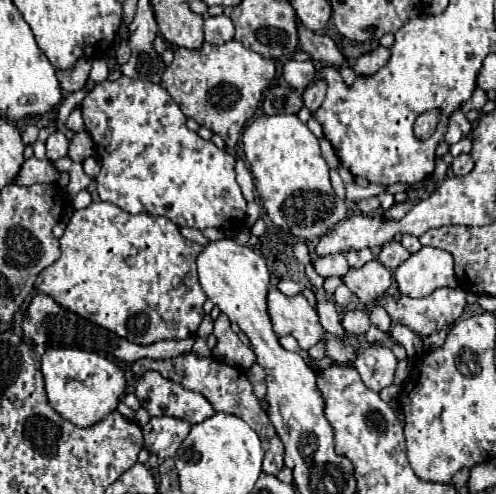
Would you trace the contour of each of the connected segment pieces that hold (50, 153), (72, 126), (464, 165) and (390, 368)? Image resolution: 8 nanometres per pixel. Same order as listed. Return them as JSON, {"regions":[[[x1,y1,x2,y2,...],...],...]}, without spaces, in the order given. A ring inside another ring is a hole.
{"regions":[[[55,131,55,133,51,133,49,135,49,139,47,139,47,159,51,159,51,161,57,161,57,159,61,159,61,157,65,157,67,155,67,147,69,147,69,139,63,135,63,133,59,133,59,131]],[[80,107,72,111,72,113,69,115,65,123,65,126,74,132,79,132,79,131,84,130,84,121,82,118]],[[459,155,459,157,455,157,455,159,453,159,451,169,453,169,453,173,455,173,457,177,467,175,467,173,473,169,473,161,471,161,471,157,469,157,469,155]],[[373,343,363,349,355,361,355,369,359,371,363,383,371,391,381,391,393,383,393,373,397,367,397,357,383,343]]]}

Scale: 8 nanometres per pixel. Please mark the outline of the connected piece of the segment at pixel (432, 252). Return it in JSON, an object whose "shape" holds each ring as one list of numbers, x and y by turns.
{"shape":[[423,247,401,263,395,271,399,293,405,297,427,297,437,287,457,287,453,273,453,257,443,249]]}

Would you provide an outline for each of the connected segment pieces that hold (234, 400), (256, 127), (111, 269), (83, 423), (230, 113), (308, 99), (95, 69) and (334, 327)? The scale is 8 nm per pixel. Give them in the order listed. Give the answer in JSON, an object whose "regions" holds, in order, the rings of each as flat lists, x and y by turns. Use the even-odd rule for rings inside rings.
{"regions":[[[193,353,189,355,179,355,179,357,173,357,173,359,163,359,163,361,151,361,151,359,141,359,137,363,137,369,135,373,141,373,139,371,143,369,155,369,159,371,165,379,177,383,177,385,183,385,185,389,189,391,195,391,195,393,201,393,209,399,209,403,213,405,215,411,223,411,223,413,229,413,229,415,235,415,235,417,241,417,251,429,255,429,255,433,259,435,261,443,263,443,263,449,265,449,265,459,263,459,263,471,269,473,269,475,277,475,281,469,283,469,283,445,281,445,281,439,277,437,265,409,261,407,261,401,255,397,253,393,253,387,247,379,247,375,235,367,229,367,229,365,223,365,219,361,215,361,213,357,205,359,205,357,197,357]],[[263,115,253,119,243,133,243,149,267,217,277,227,301,239,317,239,345,219,347,207,331,187,319,139,297,115]],[[99,201,99,203,91,203,89,207,85,209,79,209,73,213,63,237,59,239,61,241,61,257,49,265,47,269,41,271,41,275,37,277,37,285,35,289,39,293,45,293,45,295,51,295,63,309,69,309,109,331,113,331,115,335,131,341,131,343,137,343,137,345,151,345,151,343,157,343,157,341,165,341,165,339,187,339,191,335,195,335,201,319,203,319,203,303,207,301,207,295,203,293,201,285,199,285,199,279,197,279,197,255,203,251,201,245,185,239,179,231,179,227,169,221,167,217,161,217,161,215,149,215,149,213,137,213,137,215,131,215,127,211,123,211,121,207,113,205,113,203,105,203,105,201]],[[49,347,43,353,41,359,41,369,43,369,43,379,45,379,45,393,51,403,51,407,67,421,79,425,79,427,89,427,103,417,107,417,111,411,115,411,119,397,125,393,125,375,123,371,111,363,109,359,83,351,83,349,53,349]],[[233,39,223,45,203,43,201,51,189,51,183,47,175,49,173,63,161,77,161,87,173,97,185,117,191,117,201,127,207,127,211,133,221,135,229,151,241,139,245,123,255,115,263,91,273,77,273,59,253,53]],[[317,79,309,89,303,91,303,103,305,103,305,107,307,107,309,111,317,111,317,109,321,107,326,93,327,85,325,85,321,79]],[[95,59,95,61,91,63,89,79,91,79,93,83,101,83,101,81,107,79,107,75,109,75,109,67,107,67,105,59]],[[319,303,317,305,317,311,319,311,319,321,325,329,329,329,329,333,333,335,341,335,343,333,343,327,341,327,341,321,339,321,339,313,337,309,333,307,333,303]]]}

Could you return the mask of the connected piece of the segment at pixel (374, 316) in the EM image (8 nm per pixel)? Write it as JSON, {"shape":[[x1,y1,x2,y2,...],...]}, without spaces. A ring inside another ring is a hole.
{"shape":[[369,261,361,269,349,269,343,283,359,297,359,305,369,315,371,323,381,331,387,331,391,317,385,309,377,307,377,299,383,297,391,285,391,271,379,261]]}

